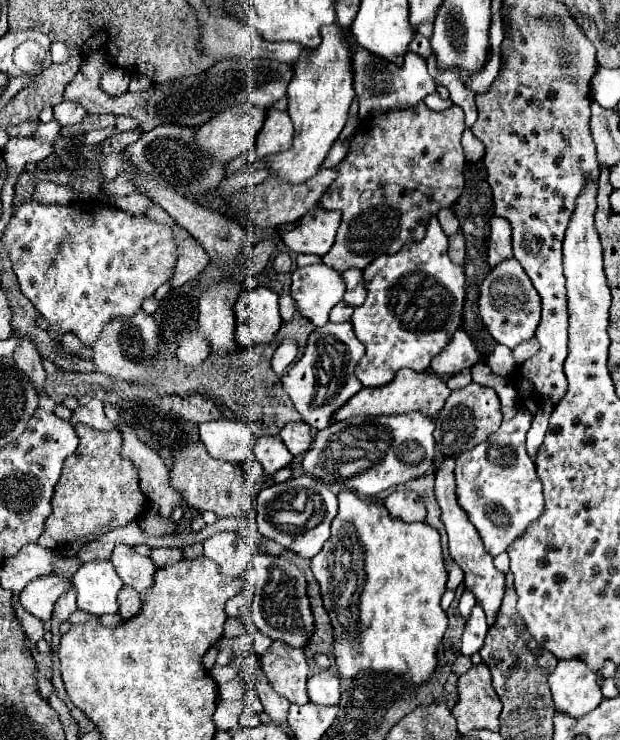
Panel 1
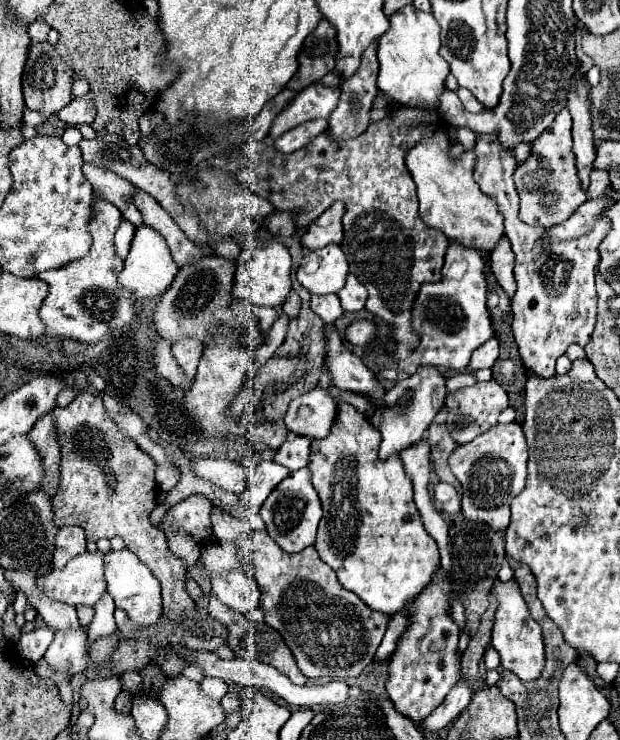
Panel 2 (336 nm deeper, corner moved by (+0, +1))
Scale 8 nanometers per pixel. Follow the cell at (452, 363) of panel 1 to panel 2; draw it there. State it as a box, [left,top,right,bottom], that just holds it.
[469,339,499,371]

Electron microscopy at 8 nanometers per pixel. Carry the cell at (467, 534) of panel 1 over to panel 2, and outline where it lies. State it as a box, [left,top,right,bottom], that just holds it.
[491,579,545,681]

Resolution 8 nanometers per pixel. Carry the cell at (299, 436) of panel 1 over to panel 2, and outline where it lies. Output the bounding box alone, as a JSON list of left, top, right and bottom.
[275,435,311,471]

